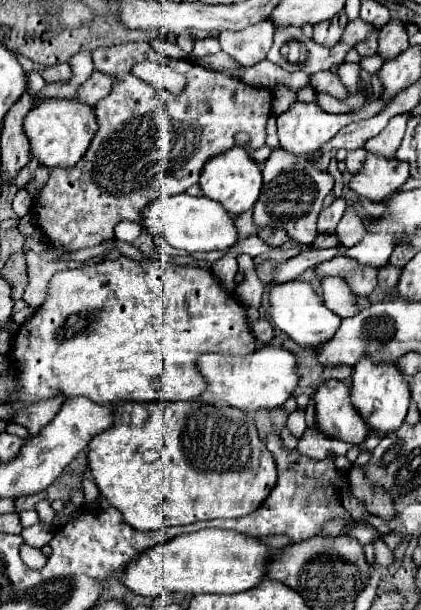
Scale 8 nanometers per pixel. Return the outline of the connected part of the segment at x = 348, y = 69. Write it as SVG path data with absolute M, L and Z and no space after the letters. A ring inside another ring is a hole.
M341 64L337 70L337 76L341 78L341 82L345 84L345 88L349 90L349 94L355 94L359 88L359 74L361 74L361 66L359 64Z

